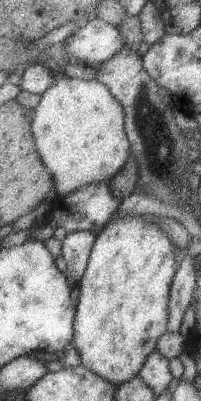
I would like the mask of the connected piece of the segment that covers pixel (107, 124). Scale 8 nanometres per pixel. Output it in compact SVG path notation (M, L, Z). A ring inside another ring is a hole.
M66 77L57 81L36 108L33 121L34 133L41 156L56 180L54 196L71 196L84 186L112 181L125 170L128 161L133 158L133 145L127 132L127 111L125 105L111 92L107 84L99 80L82 80Z

